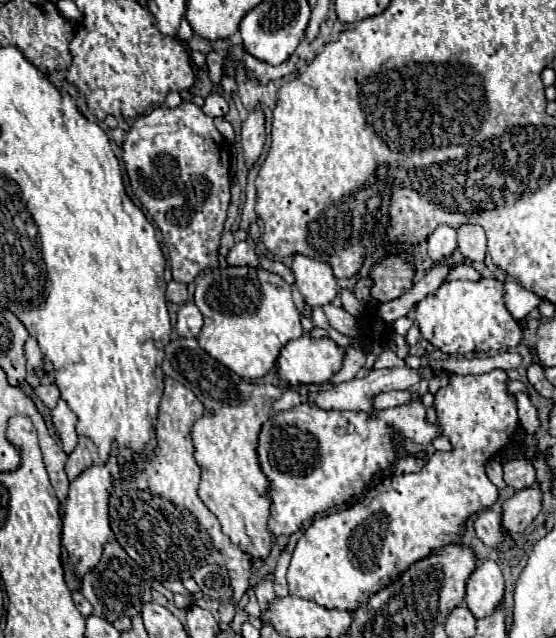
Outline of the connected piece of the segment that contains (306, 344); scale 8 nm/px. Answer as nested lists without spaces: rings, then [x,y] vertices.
[[[302,335],[300,339],[292,339],[288,341],[280,355],[278,355],[278,361],[276,361],[276,375],[286,381],[288,385],[320,385],[320,383],[326,383],[342,365],[342,349],[328,337],[320,337],[320,339],[314,339],[310,335]]]

